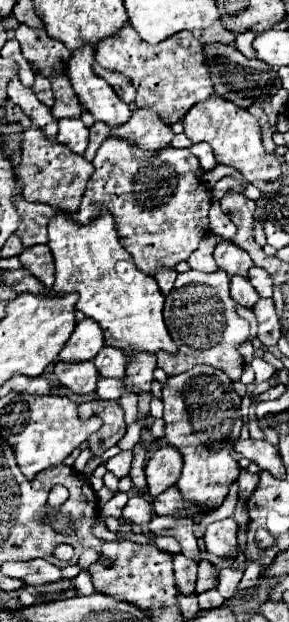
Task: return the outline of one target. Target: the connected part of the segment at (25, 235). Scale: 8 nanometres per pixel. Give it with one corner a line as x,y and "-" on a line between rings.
20,194
16,198
16,208
22,214
22,222
16,230
22,244
34,246
34,244
48,242
46,226
48,226
48,218
56,214
54,208
48,204
40,204
40,202
26,202

